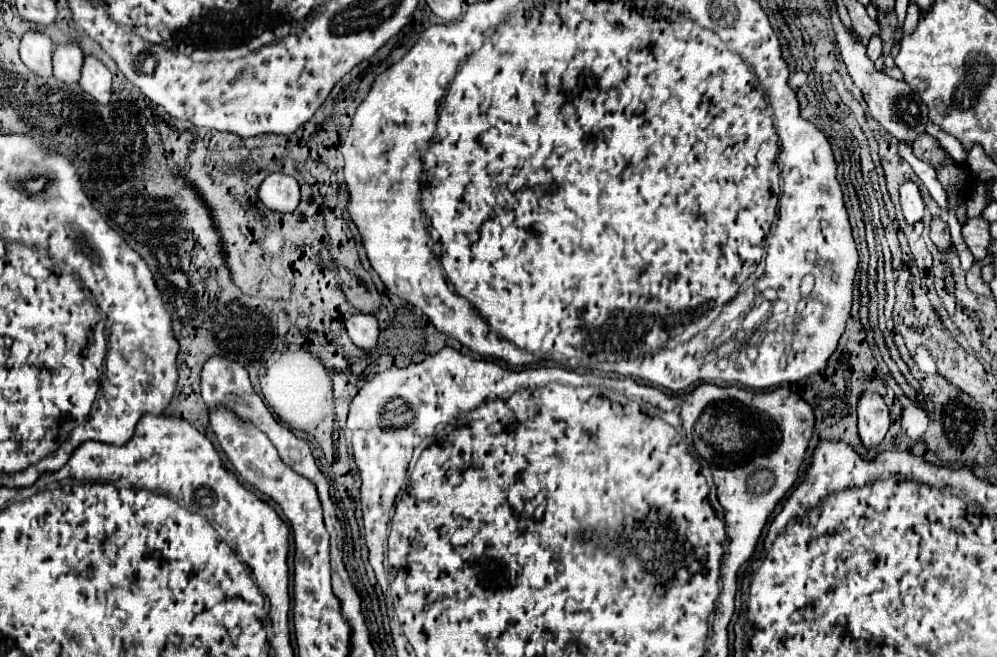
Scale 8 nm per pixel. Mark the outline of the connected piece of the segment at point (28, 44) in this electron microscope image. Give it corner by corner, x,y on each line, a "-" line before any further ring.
26,32
20,40
22,62
38,76
52,76
52,40
42,32

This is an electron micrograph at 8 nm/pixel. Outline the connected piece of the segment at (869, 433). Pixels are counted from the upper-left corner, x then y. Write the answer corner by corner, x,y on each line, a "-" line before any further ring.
864,392
858,400
858,434
866,448
874,448
888,432
888,406
876,392

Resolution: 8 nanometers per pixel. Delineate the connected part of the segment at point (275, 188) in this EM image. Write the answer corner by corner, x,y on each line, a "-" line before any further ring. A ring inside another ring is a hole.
270,174
258,192
260,200
278,212
294,212
300,204
300,186
292,176

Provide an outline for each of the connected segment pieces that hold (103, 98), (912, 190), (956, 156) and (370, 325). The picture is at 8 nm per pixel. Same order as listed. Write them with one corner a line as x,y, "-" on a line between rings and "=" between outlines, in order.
84,56
82,64
82,78
80,78
80,88
94,96
100,104
110,102
110,84
112,84
112,74
110,70
94,56
=
906,182
900,186
900,204
908,224
916,224
924,216
924,202
920,196
920,188
914,182
=
929,119
926,122
925,130
927,134
935,137
940,142
940,145
958,164
966,162
967,153
959,140
941,130
938,125
933,124
=
354,314
346,320
346,332
362,350
372,350
378,340
378,320
374,314

